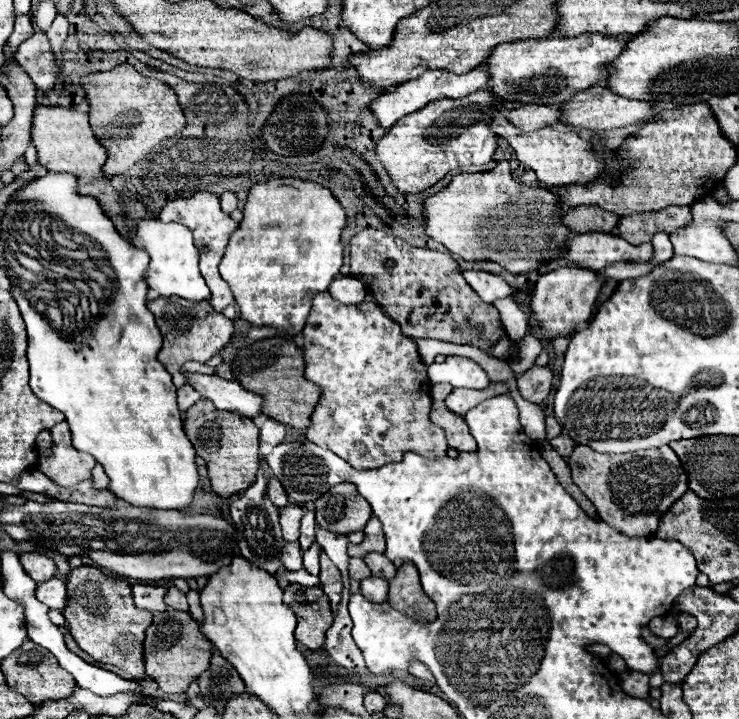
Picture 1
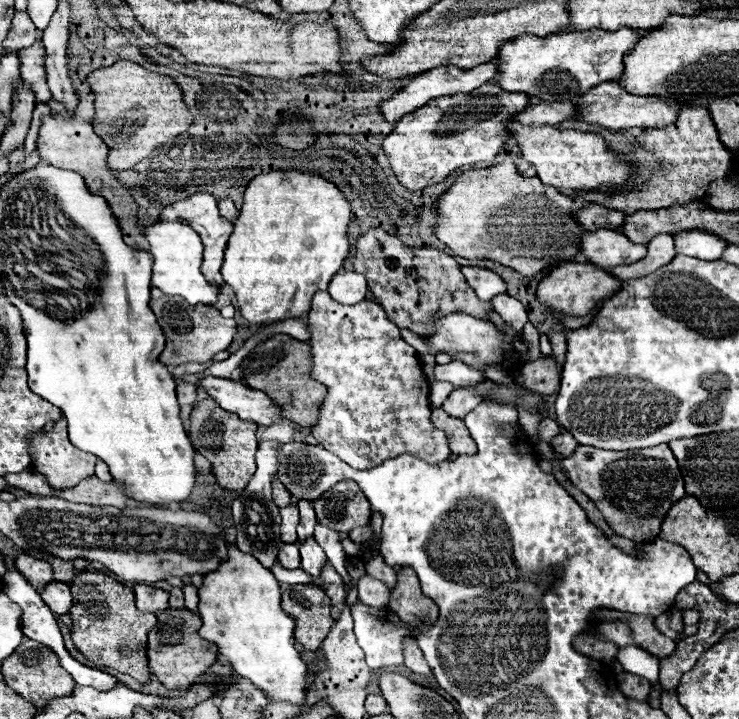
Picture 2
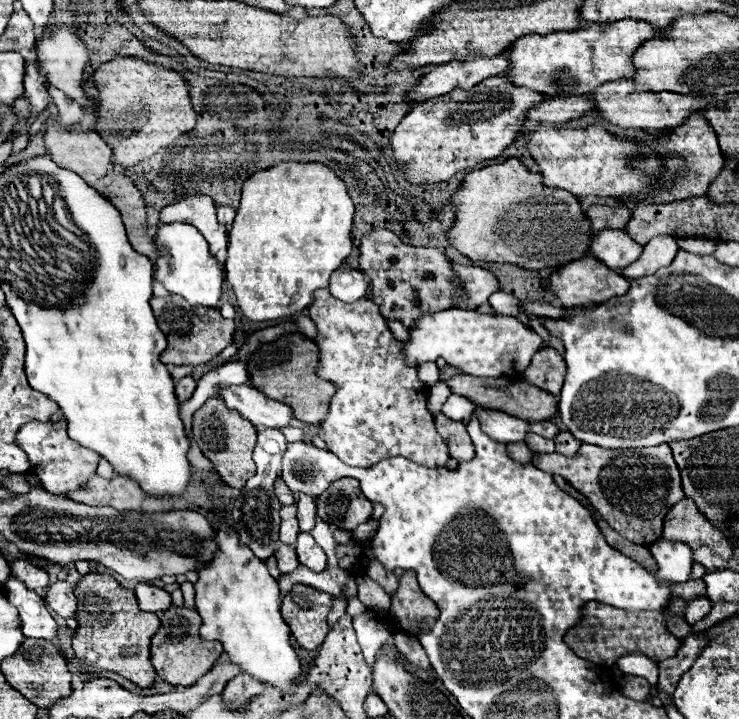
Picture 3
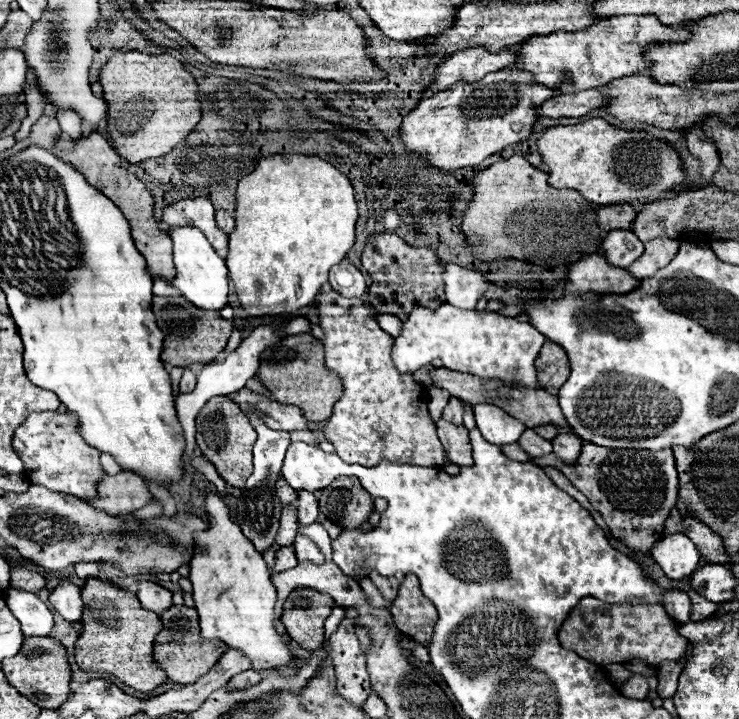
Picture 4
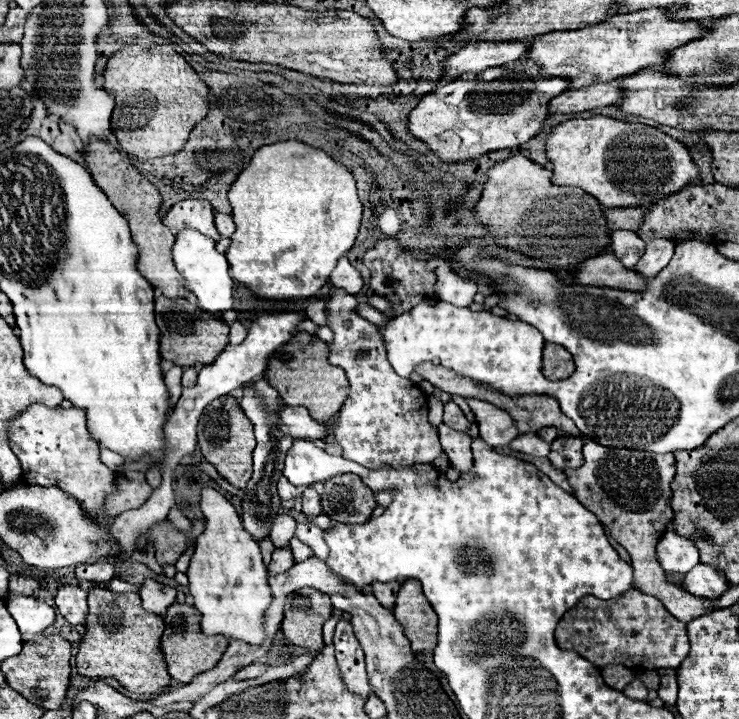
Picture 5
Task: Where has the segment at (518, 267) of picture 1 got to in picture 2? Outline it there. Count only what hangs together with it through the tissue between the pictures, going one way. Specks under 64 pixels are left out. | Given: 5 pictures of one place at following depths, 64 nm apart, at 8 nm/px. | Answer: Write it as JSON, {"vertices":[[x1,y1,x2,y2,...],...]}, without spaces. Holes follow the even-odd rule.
{"vertices":[[512,160,460,174,456,184,438,198,436,210,440,214,436,236,468,260,494,260,532,276,580,254,584,228,574,218,574,200,560,194,558,188,546,188,538,176,522,176]]}

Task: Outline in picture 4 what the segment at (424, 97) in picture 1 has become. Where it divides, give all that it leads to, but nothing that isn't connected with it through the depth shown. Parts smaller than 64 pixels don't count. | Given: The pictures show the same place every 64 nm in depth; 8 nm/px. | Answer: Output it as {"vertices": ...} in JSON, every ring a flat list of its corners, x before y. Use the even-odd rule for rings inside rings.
{"vertices":[[518,44,508,46,500,52,490,52,486,48,466,48,462,52,456,52,454,56,446,58,434,76,434,84,430,84,432,92,440,92,450,88,452,84,466,80,476,82,488,72,502,70,518,60]]}

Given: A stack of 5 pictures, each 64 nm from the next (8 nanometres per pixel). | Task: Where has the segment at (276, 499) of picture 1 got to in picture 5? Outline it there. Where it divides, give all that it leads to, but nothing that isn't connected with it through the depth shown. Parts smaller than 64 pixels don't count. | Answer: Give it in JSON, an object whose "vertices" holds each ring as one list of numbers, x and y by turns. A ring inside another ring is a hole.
{"vertices":[[280,476,280,480,278,480,278,496,282,500,292,500,296,494,298,494,298,488,292,486,284,476]]}

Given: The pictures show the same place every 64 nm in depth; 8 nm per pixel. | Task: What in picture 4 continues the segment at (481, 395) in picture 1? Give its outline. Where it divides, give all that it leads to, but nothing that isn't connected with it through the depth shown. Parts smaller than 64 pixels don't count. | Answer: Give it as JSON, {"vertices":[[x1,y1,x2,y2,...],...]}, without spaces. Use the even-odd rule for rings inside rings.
{"vertices":[[450,398,450,400,448,400,448,404,446,404,446,408,444,408,442,418,444,418,444,420,450,420,450,422,452,422,452,424,456,424,456,426,462,426,462,414,464,414,462,402,460,402,460,400]]}

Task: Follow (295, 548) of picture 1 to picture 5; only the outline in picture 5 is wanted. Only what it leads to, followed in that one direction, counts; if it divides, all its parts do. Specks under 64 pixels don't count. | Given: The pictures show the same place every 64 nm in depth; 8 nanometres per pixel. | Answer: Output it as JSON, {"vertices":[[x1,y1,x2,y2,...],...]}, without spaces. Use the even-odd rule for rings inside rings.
{"vertices":[[276,548,272,552,272,562,268,564,268,576,276,576,276,574,284,574,294,566,294,558,290,548]]}

